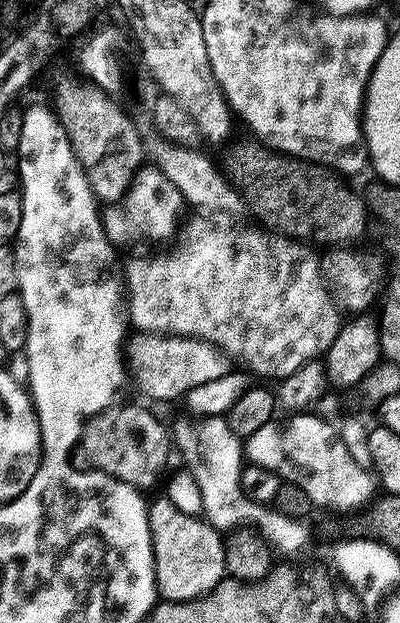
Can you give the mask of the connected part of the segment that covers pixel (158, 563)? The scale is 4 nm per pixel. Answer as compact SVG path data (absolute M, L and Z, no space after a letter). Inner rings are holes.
M165 498L149 505L150 541L154 547L154 577L158 582L158 591L163 601L199 600L207 596L226 576L226 544L221 540L219 529L213 528L201 515L184 514L176 510L172 502Z

